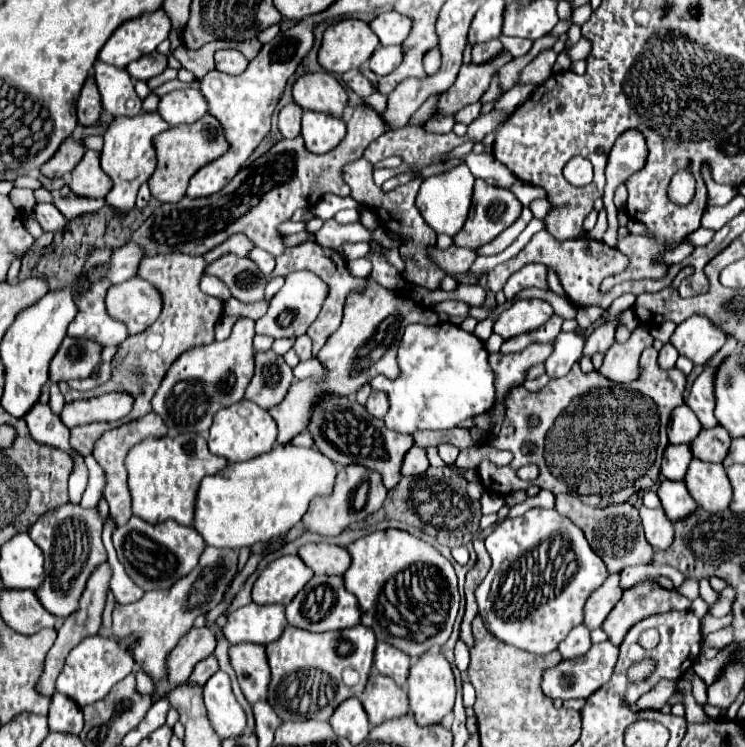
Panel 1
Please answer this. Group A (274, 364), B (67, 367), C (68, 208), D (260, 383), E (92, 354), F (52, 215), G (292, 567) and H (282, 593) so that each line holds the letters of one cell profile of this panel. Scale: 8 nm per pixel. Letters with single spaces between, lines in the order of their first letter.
A D
B E
C
F
G H

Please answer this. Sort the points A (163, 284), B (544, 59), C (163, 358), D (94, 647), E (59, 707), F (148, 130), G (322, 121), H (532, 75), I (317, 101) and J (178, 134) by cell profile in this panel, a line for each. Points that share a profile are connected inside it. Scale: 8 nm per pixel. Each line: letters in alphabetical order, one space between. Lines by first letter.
A C
B H
D
E
F
G
I
J

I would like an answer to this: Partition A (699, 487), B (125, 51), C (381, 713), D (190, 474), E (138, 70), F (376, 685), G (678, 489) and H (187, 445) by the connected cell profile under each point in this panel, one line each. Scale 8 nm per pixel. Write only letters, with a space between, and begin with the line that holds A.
A
B
C F
D H
E
G

